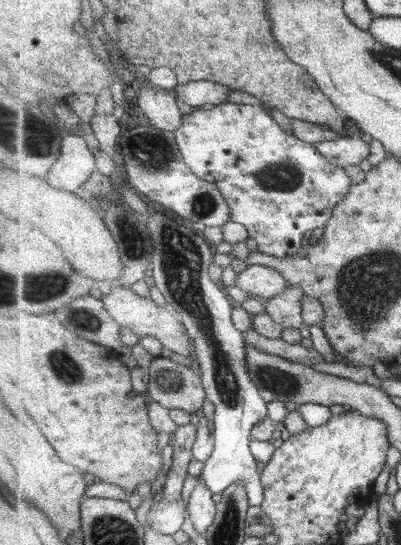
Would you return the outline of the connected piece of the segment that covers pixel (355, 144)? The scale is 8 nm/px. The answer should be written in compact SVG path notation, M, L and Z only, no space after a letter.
M341 136L335 140L317 142L315 146L323 153L328 161L345 168L349 165L358 165L369 158L371 146L357 136Z

